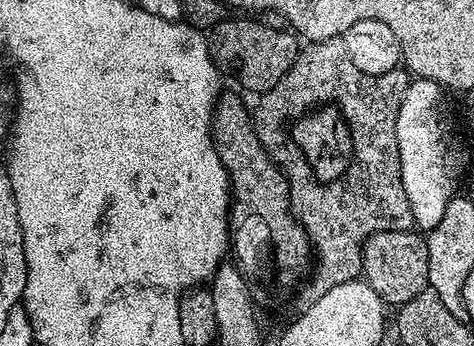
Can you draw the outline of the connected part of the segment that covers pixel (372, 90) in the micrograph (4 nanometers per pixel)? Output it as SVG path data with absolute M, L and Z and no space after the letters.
M343 37L331 38L321 42L308 42L294 60L290 72L286 72L286 76L282 76L282 80L278 80L278 84L274 84L274 88L270 88L262 95L257 101L260 103L257 104L256 110L254 106L252 123L258 132L258 140L264 145L265 152L272 155L273 162L286 175L288 195L292 201L292 212L300 219L301 226L304 227L313 247L318 251L318 262L320 258L320 271L317 272L316 279L308 287L306 287L307 285L303 287L305 290L304 295L300 298L301 307L313 306L318 299L326 296L326 292L330 292L330 288L338 288L338 284L355 282L361 277L364 269L362 264L364 241L367 238L378 232L398 232L399 230L413 229L410 200L406 200L406 188L402 188L402 164L398 156L398 108L402 104L402 96L406 92L409 81L409 71L404 68L397 68L381 74L367 74L354 68L354 60L350 60L350 52L346 52Z

